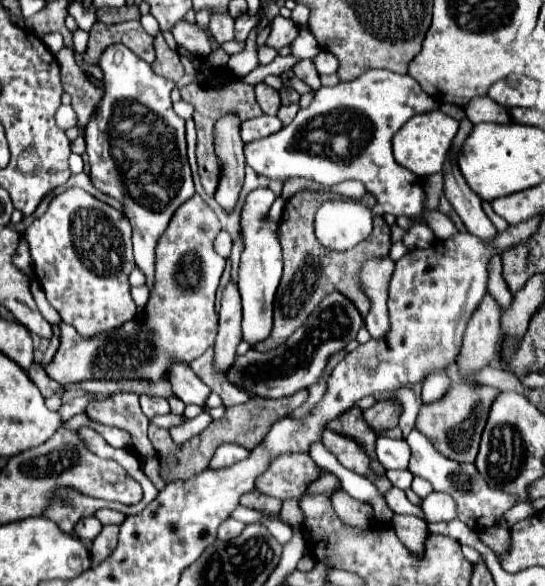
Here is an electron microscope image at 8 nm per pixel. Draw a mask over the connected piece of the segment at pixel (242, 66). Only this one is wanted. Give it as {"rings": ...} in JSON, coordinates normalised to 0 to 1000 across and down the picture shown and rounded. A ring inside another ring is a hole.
{"rings":[[[470,49],[459,53],[459,63],[451,70],[451,84],[437,94],[422,94],[422,104],[418,104],[418,118],[433,128],[433,131],[448,131],[451,125],[459,125],[462,118],[470,118],[473,111],[473,87],[470,87]]]}

